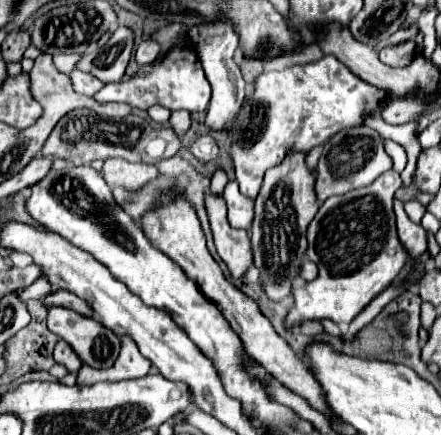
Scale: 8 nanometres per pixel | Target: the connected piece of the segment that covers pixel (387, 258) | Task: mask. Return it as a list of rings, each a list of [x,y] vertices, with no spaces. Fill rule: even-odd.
[[[388,170],[370,186],[328,198],[308,226],[306,256],[318,266],[318,276],[306,286],[294,290],[294,310],[286,324],[298,326],[302,320],[330,318],[334,322],[352,322],[352,318],[382,290],[386,290],[410,254],[398,238],[396,216],[392,210],[394,192],[400,188],[400,174]]]

